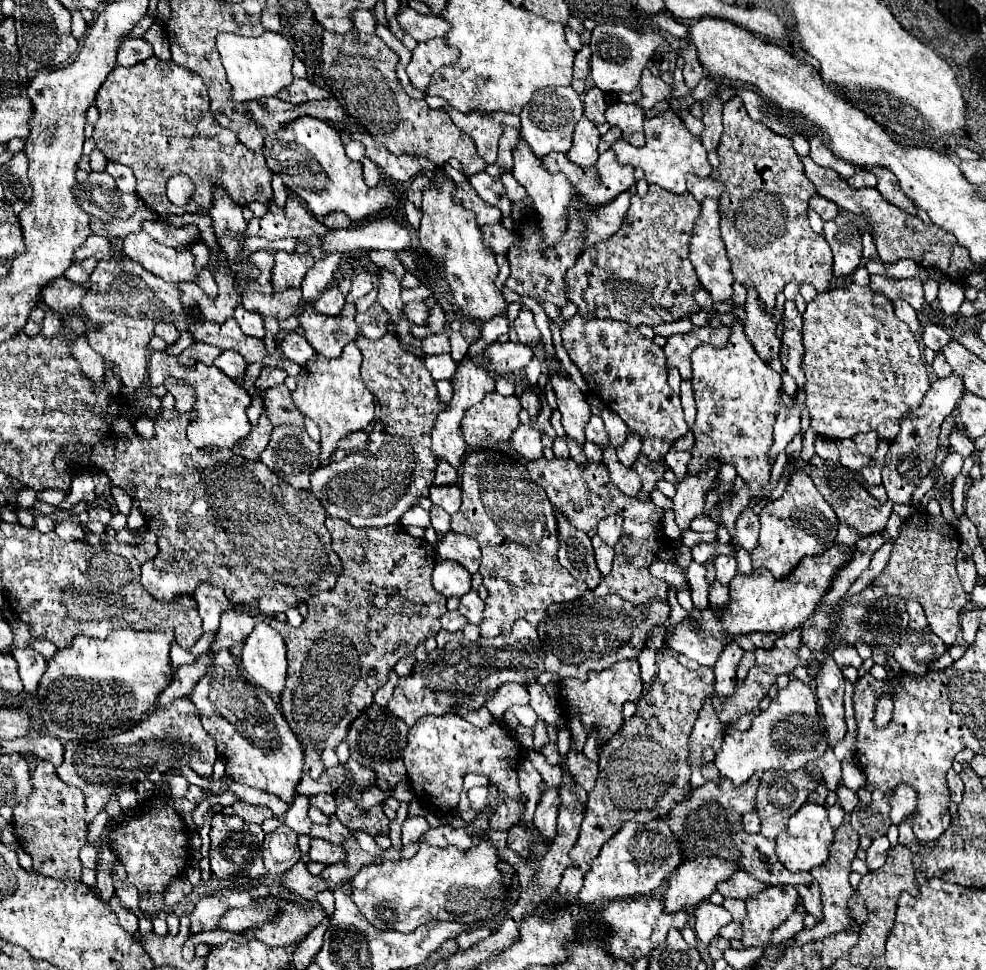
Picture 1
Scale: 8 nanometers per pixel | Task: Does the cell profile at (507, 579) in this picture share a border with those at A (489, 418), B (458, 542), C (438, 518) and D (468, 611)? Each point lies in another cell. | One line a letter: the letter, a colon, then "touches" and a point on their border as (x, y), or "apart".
A: touches (483, 450)
B: touches (476, 541)
C: touches (449, 523)
D: touches (482, 613)

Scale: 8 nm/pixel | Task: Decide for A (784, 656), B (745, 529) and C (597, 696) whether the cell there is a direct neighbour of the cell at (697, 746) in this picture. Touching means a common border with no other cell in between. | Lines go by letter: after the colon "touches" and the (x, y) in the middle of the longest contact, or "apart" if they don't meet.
A: touches (718, 716)
B: apart
C: apart

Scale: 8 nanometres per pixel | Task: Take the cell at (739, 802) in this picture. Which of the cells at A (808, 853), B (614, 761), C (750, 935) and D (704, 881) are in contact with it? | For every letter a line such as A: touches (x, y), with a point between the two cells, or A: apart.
A: touches (790, 870)
B: touches (674, 805)
C: touches (796, 890)
D: touches (715, 857)

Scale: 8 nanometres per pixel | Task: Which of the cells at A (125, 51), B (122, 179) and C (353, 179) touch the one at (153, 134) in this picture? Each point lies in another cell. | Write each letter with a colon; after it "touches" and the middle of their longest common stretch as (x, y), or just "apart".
A: touches (135, 63)
B: touches (130, 169)
C: touches (266, 163)

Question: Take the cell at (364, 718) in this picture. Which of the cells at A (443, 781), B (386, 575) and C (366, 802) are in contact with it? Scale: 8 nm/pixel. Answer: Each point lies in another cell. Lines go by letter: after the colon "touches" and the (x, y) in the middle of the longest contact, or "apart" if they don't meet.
A: touches (402, 754)
B: touches (356, 718)
C: touches (382, 789)

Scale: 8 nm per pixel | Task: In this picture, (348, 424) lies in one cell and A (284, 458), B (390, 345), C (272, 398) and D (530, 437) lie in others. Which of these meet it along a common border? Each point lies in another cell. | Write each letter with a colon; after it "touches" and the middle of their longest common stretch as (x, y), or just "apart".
A: touches (319, 454)
B: touches (359, 369)
C: touches (296, 406)
D: apart

